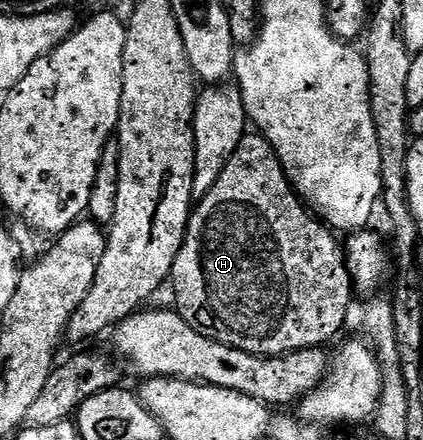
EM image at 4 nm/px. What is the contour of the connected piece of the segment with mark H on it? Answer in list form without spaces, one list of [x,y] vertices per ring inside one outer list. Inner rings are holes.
[[[247,133],[240,145],[236,145],[236,153],[232,153],[228,165],[224,165],[224,173],[216,177],[216,185],[212,185],[212,189],[208,189],[208,193],[197,200],[196,206],[190,212],[190,224],[186,226],[186,236],[168,280],[169,286],[174,286],[173,306],[178,316],[188,321],[188,325],[196,329],[196,333],[253,355],[290,355],[293,351],[303,351],[305,347],[321,348],[326,345],[322,343],[328,342],[338,330],[341,332],[345,328],[348,305],[352,301],[350,270],[346,268],[343,248],[334,238],[335,232],[311,214],[298,192],[294,190],[290,178],[286,176],[286,171],[278,160],[278,154],[272,149],[266,136],[261,133]]]

